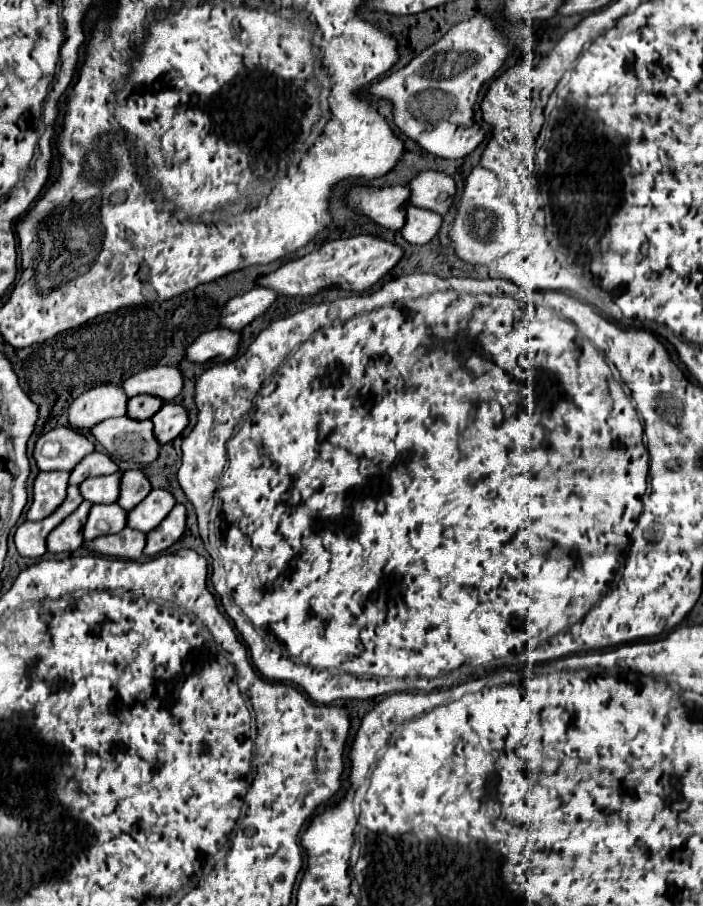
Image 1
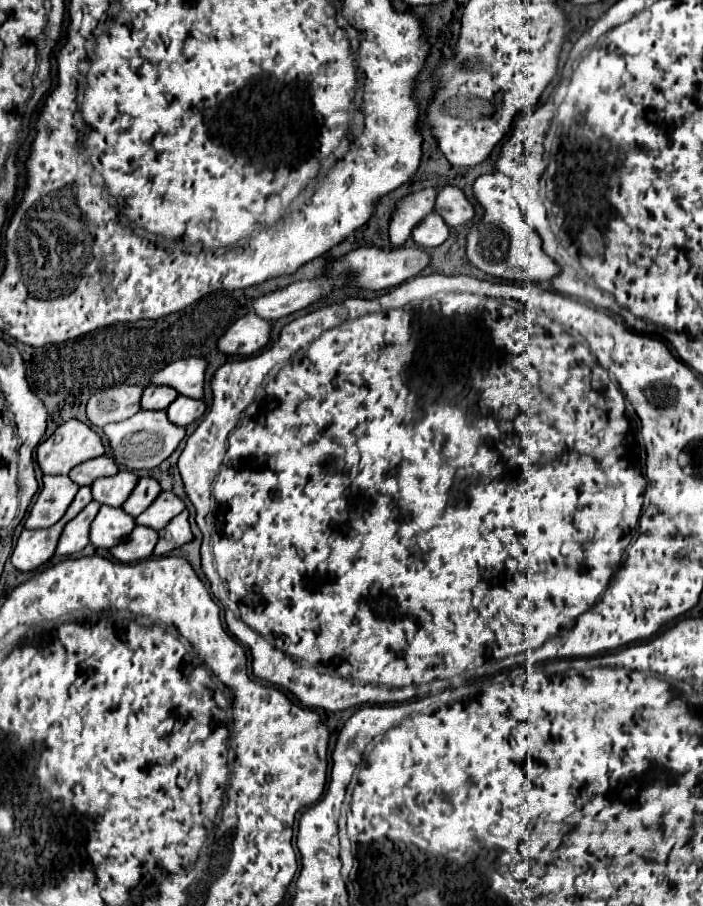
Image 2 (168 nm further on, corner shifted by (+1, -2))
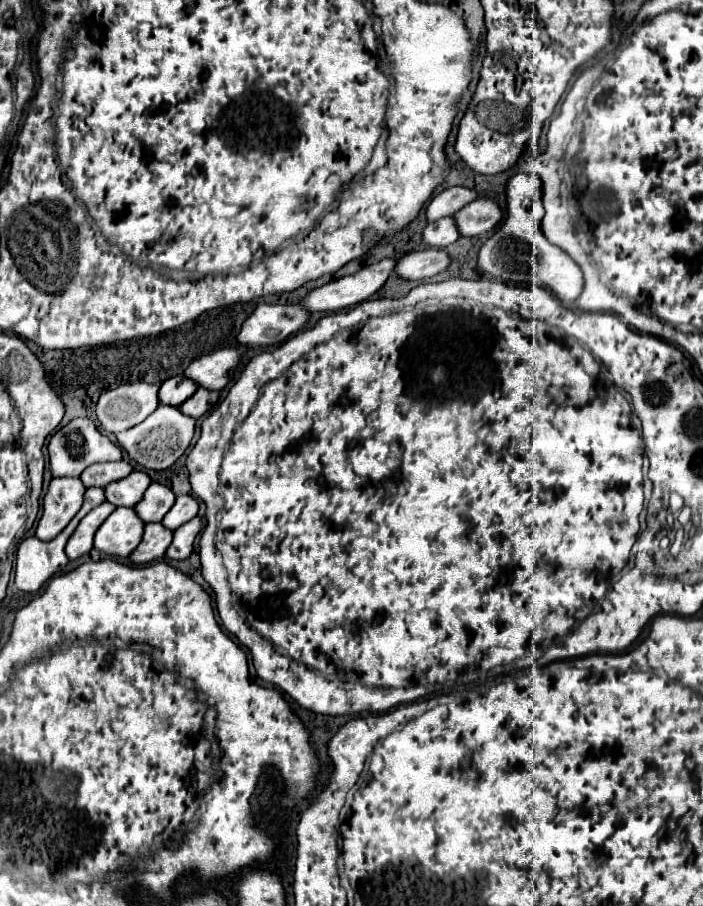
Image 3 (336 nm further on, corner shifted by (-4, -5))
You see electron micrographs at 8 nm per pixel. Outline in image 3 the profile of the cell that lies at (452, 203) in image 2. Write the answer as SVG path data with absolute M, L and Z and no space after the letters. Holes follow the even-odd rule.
M478 198L476 202L470 202L460 212L456 212L454 220L460 234L472 238L490 232L502 220L502 210L494 200Z

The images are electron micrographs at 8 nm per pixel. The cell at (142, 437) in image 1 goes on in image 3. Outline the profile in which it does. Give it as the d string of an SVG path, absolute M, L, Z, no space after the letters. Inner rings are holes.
M162 404L142 424L118 434L116 438L118 438L118 444L128 452L128 456L138 466L150 468L150 470L164 470L164 468L170 468L186 452L186 448L194 438L194 426L196 426L196 420L182 414L178 406Z

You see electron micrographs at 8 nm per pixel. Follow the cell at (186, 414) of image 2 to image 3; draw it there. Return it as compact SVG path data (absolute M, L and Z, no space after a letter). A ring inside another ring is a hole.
M198 388L198 390L194 392L194 396L188 398L188 400L180 406L180 410L182 410L184 414L192 416L192 418L202 418L206 412L210 412L210 410L216 406L218 398L220 398L220 392L206 390L206 388Z

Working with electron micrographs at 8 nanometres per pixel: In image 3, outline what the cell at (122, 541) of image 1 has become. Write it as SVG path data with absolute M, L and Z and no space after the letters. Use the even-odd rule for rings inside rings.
M146 524L144 530L144 538L140 542L140 546L136 548L136 552L130 554L130 560L134 564L148 564L154 560L164 558L170 542L172 542L174 532L164 528L162 524Z

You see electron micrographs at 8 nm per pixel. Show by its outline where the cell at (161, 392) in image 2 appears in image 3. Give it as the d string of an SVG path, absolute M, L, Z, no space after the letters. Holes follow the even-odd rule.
M184 374L174 376L170 380L166 380L160 388L160 402L162 404L172 404L172 406L180 406L184 404L194 392L198 390L198 384L190 378L186 378Z

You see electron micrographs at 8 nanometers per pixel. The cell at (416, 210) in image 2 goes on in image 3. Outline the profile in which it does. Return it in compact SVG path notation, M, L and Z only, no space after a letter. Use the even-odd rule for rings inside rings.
M446 188L444 192L440 192L438 196L432 198L432 202L428 204L426 216L428 222L440 220L444 216L454 216L458 210L462 210L466 204L478 200L480 194L470 190L470 188Z

